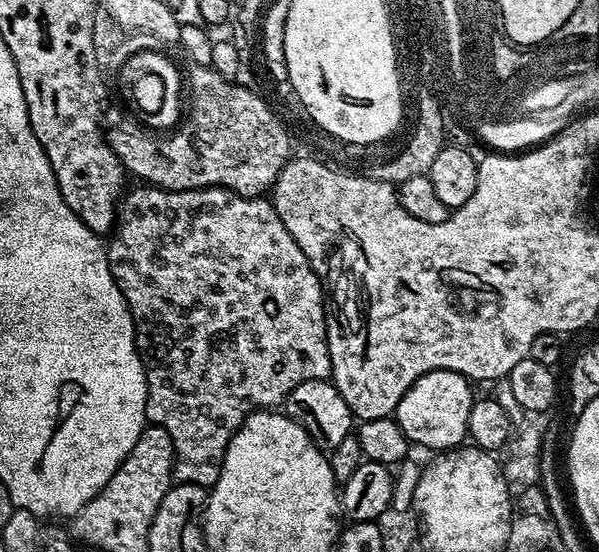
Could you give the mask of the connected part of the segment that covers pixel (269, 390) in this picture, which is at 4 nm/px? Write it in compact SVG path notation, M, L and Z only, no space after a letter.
M150 184L140 185L140 190L131 190L122 195L117 206L117 221L113 233L106 243L109 268L117 288L125 296L135 325L135 346L143 357L143 367L147 373L147 420L150 425L163 426L173 440L175 461L173 478L176 483L188 482L198 486L212 487L217 484L223 457L227 451L227 441L237 432L237 428L254 411L275 408L289 397L299 384L306 381L330 379L331 361L327 347L327 307L325 286L319 273L311 267L311 261L303 249L289 236L289 228L277 216L274 201L266 197L247 198L235 194L222 186L207 186L203 190L160 190Z

